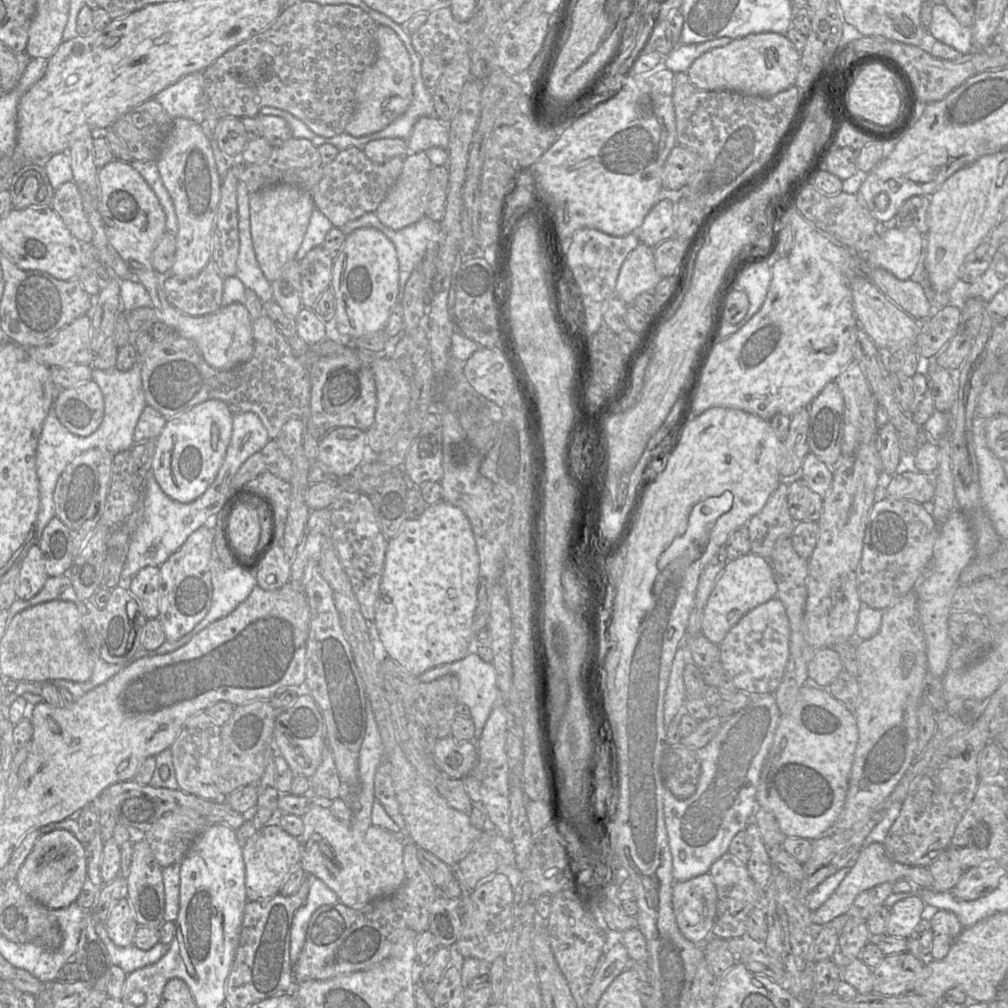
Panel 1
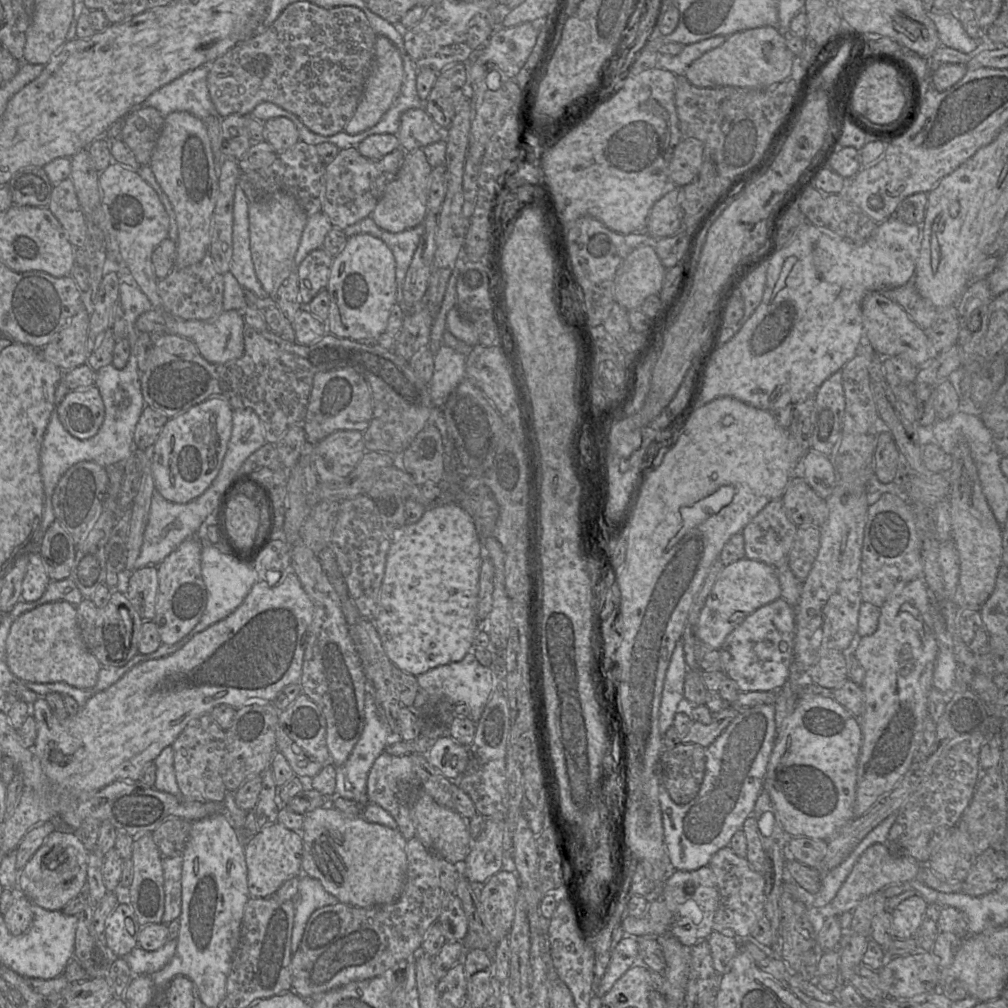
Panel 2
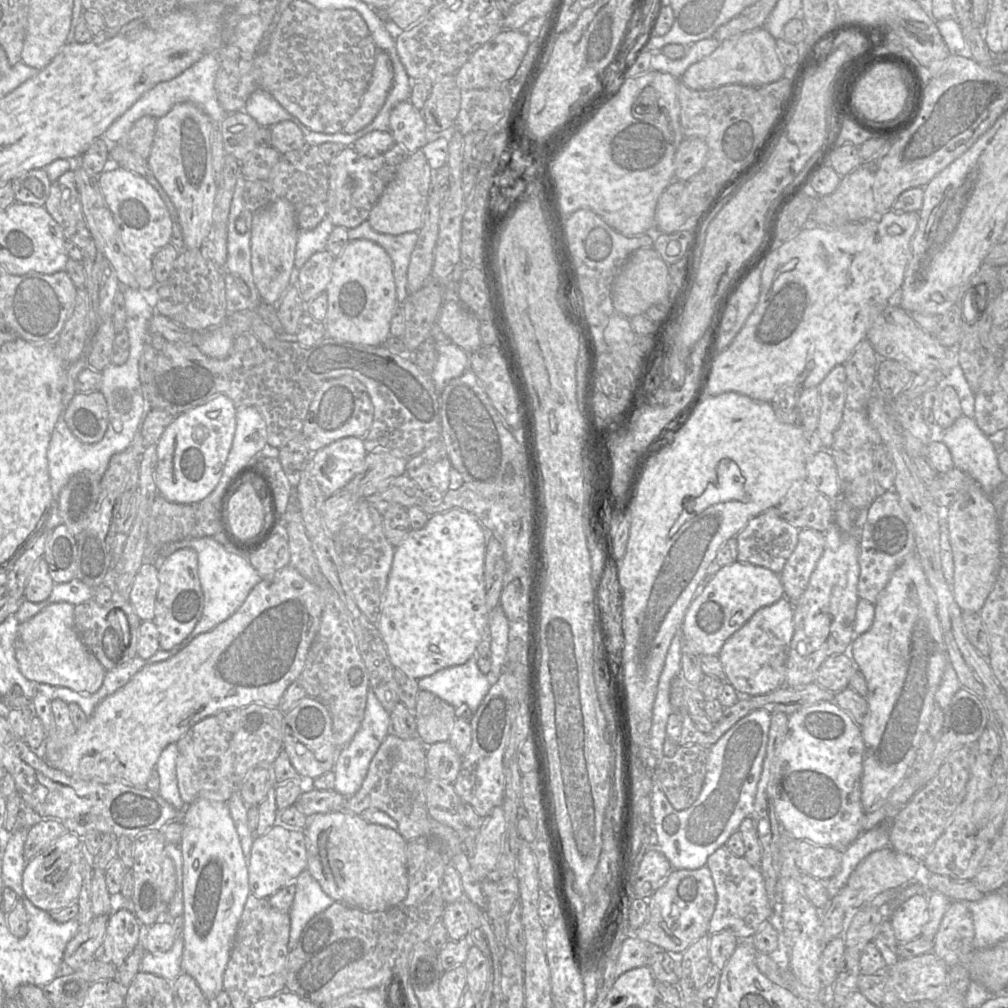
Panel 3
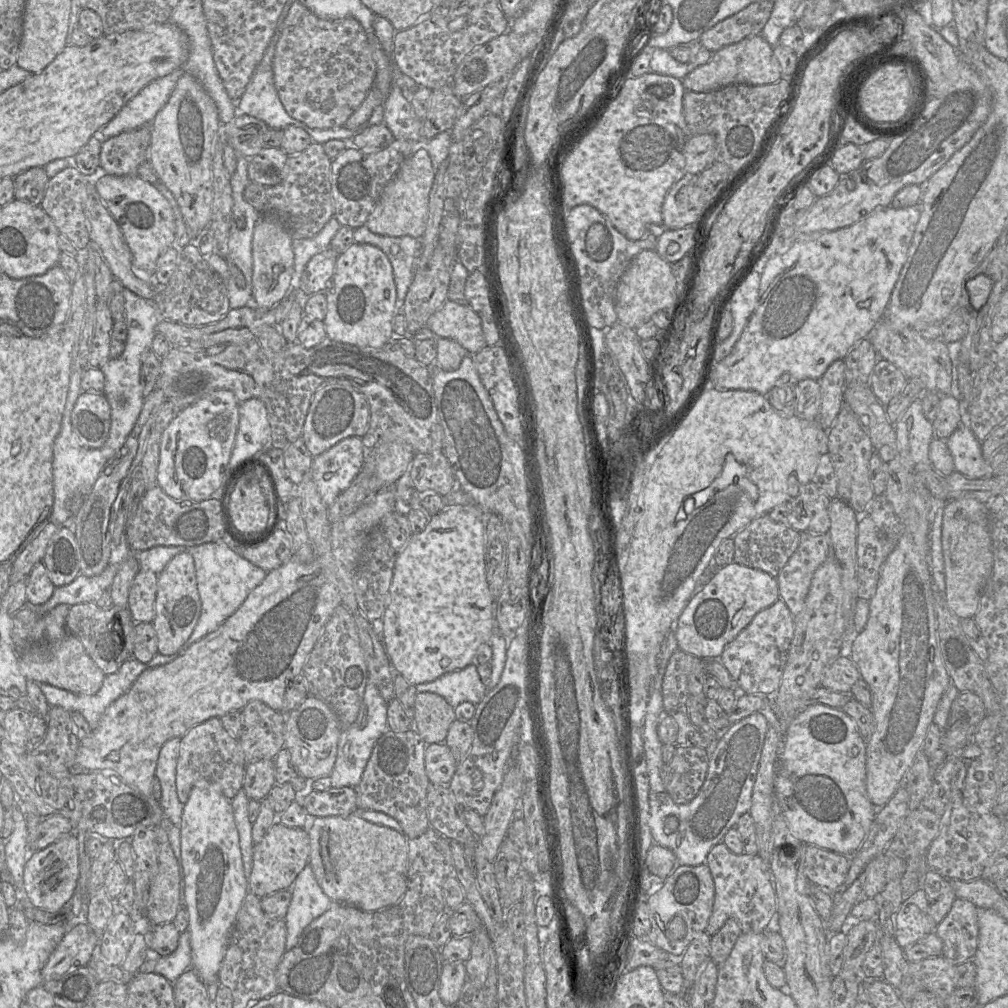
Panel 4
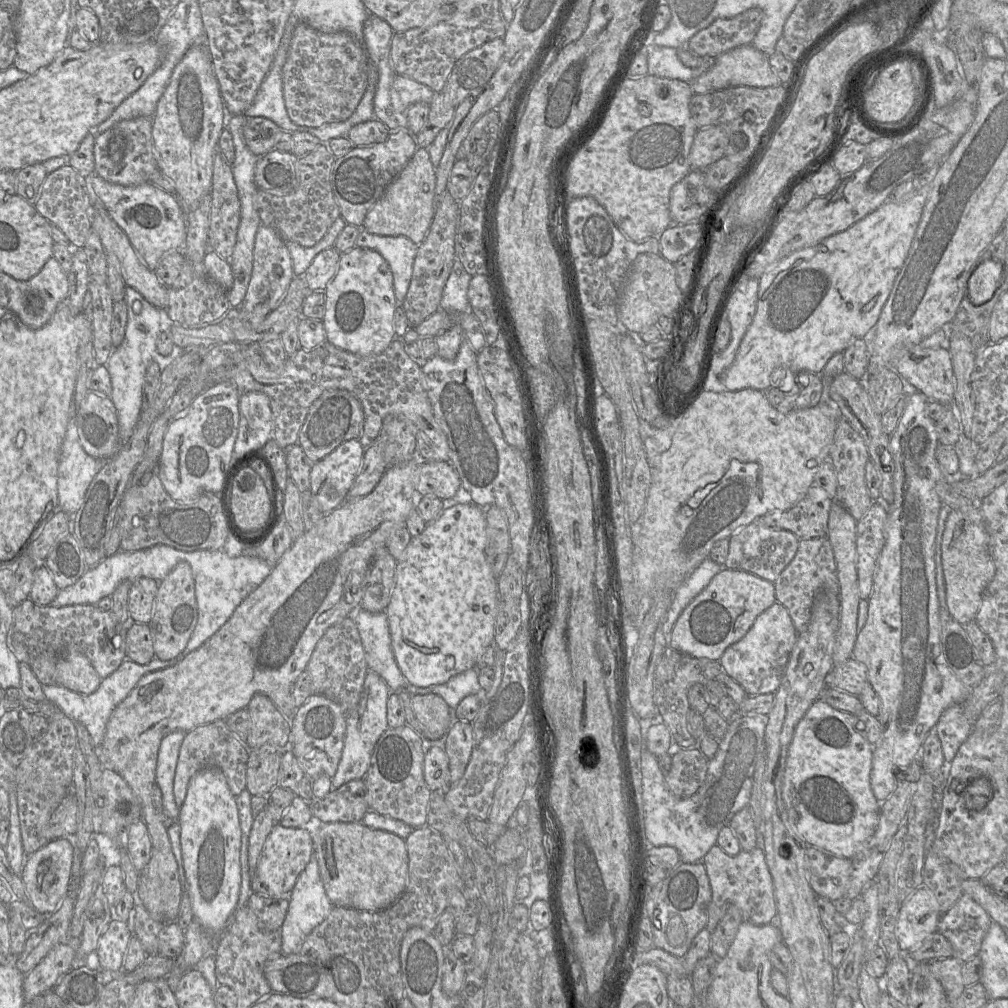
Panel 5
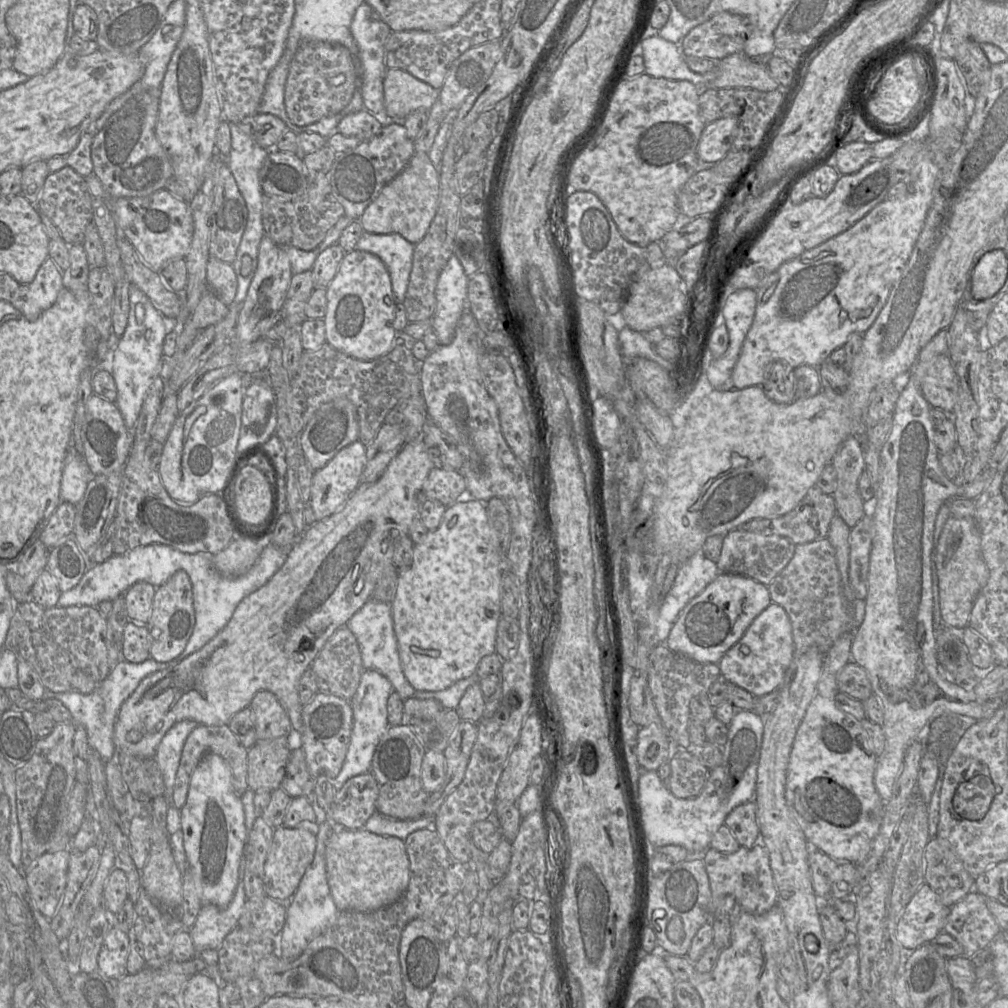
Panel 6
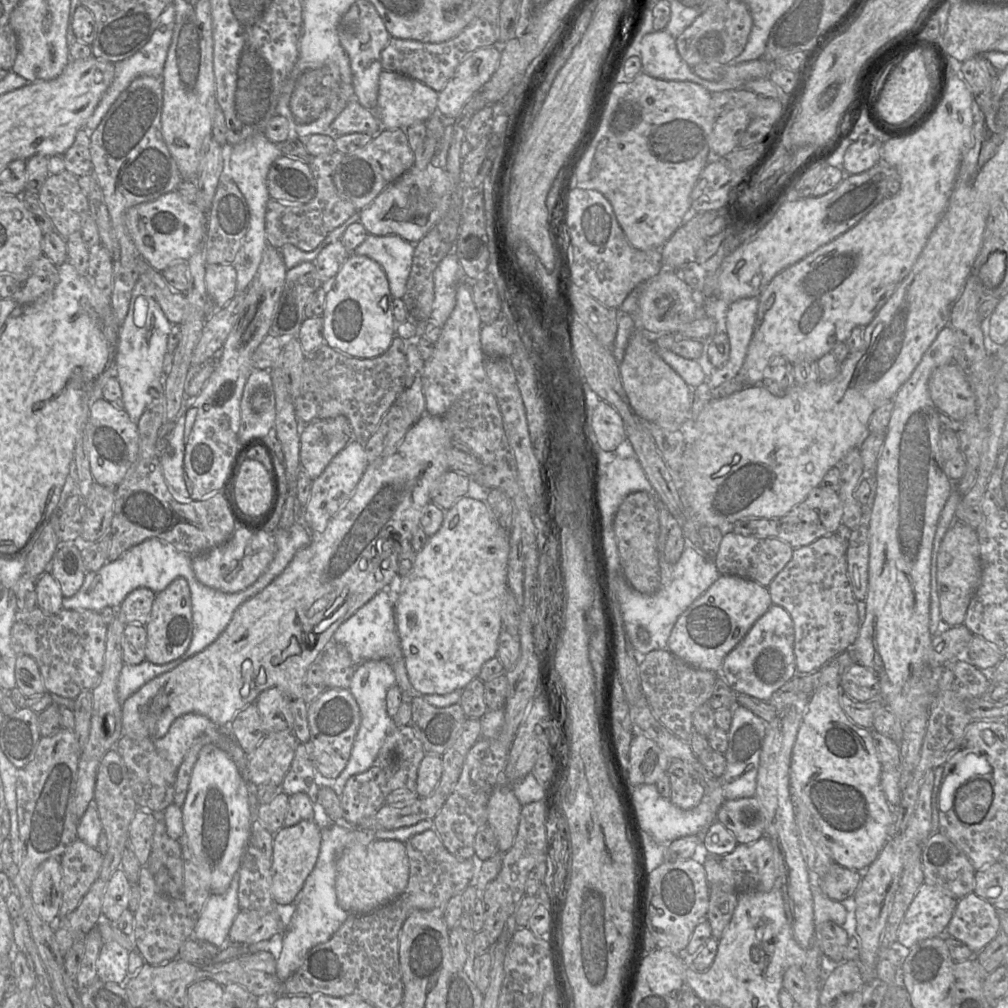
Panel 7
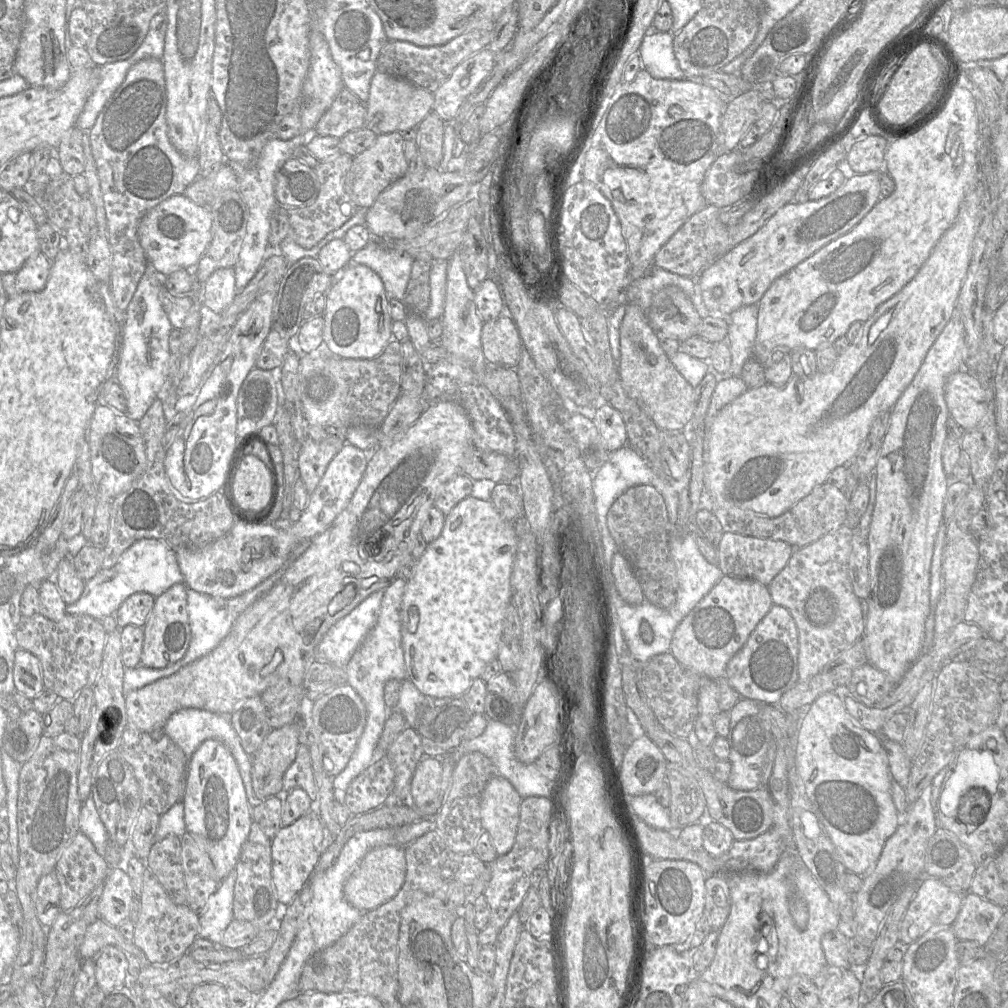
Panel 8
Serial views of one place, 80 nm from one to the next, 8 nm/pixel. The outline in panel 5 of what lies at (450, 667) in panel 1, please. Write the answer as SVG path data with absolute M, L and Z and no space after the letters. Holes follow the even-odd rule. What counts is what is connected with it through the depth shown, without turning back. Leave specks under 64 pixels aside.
M475 668L468 669L453 676L444 684L429 687L415 687L407 683L405 687L412 695L433 693L442 697L451 710L468 695L482 695L483 689L478 682L478 672Z

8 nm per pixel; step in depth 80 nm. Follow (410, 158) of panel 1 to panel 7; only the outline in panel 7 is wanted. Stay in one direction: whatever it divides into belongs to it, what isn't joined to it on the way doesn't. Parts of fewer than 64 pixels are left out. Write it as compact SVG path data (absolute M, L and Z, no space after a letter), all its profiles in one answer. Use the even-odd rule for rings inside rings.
M431 163L425 169L412 166L359 211L359 222L370 235L397 235L416 244L444 216L449 208L451 195L452 184L445 169Z

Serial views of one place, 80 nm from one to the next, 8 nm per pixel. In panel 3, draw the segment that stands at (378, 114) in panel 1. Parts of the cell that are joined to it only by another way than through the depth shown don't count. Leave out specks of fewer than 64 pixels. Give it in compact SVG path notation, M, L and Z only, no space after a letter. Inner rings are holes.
M377 49L371 80L359 107L344 125L345 133L353 134L370 124L382 108L393 80L393 67L389 55Z

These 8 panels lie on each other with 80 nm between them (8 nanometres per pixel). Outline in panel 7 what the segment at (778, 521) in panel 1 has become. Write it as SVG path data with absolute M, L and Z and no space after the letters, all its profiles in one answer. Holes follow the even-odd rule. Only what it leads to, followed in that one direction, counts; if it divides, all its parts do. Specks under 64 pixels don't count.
M733 531L723 536L714 562L720 574L751 579L768 588L772 580L791 560L793 550L789 544L776 538L760 539Z

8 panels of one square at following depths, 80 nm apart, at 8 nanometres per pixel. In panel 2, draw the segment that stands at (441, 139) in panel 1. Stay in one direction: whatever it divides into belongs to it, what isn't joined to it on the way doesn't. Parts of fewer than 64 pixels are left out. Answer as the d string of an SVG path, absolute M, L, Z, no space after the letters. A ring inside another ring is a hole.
M412 108L401 115L395 135L400 147L410 152L445 139L445 129L438 127L424 108Z

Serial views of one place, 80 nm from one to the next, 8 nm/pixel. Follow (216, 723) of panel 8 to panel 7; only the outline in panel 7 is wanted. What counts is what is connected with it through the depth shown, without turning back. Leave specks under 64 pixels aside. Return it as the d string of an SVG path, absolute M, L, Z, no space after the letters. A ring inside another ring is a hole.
M187 713L177 717L166 734L153 742L158 752L177 770L188 748L197 737L206 732L223 731L229 734L227 728L217 727L210 719L201 714Z

